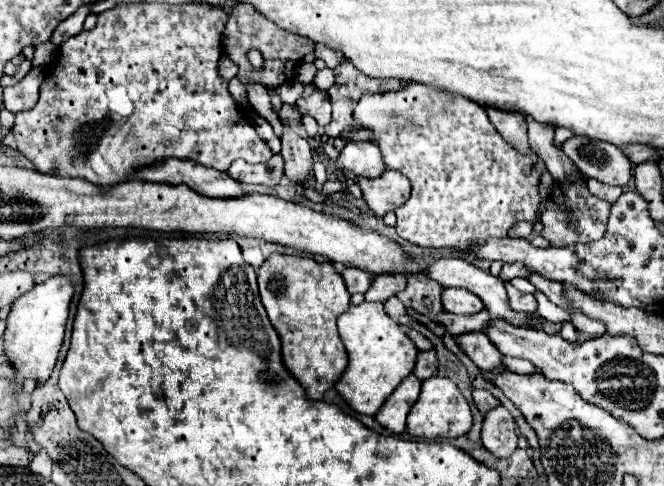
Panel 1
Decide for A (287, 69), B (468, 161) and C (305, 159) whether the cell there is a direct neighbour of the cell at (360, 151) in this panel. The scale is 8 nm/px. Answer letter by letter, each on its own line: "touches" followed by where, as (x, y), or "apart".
A: apart
B: touches (381, 154)
C: apart

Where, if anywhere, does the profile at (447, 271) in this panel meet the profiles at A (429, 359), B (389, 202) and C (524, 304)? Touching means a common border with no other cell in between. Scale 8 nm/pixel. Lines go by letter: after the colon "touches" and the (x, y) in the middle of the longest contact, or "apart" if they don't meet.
A: apart
B: apart
C: touches (518, 312)

